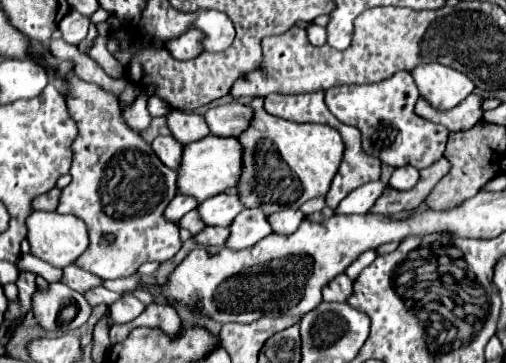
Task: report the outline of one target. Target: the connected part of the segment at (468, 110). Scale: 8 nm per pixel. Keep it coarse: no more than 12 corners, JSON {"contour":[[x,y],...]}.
{"contour":[[470,94],[440,112],[420,98],[415,112],[448,130],[468,130],[482,118],[482,98]]}

